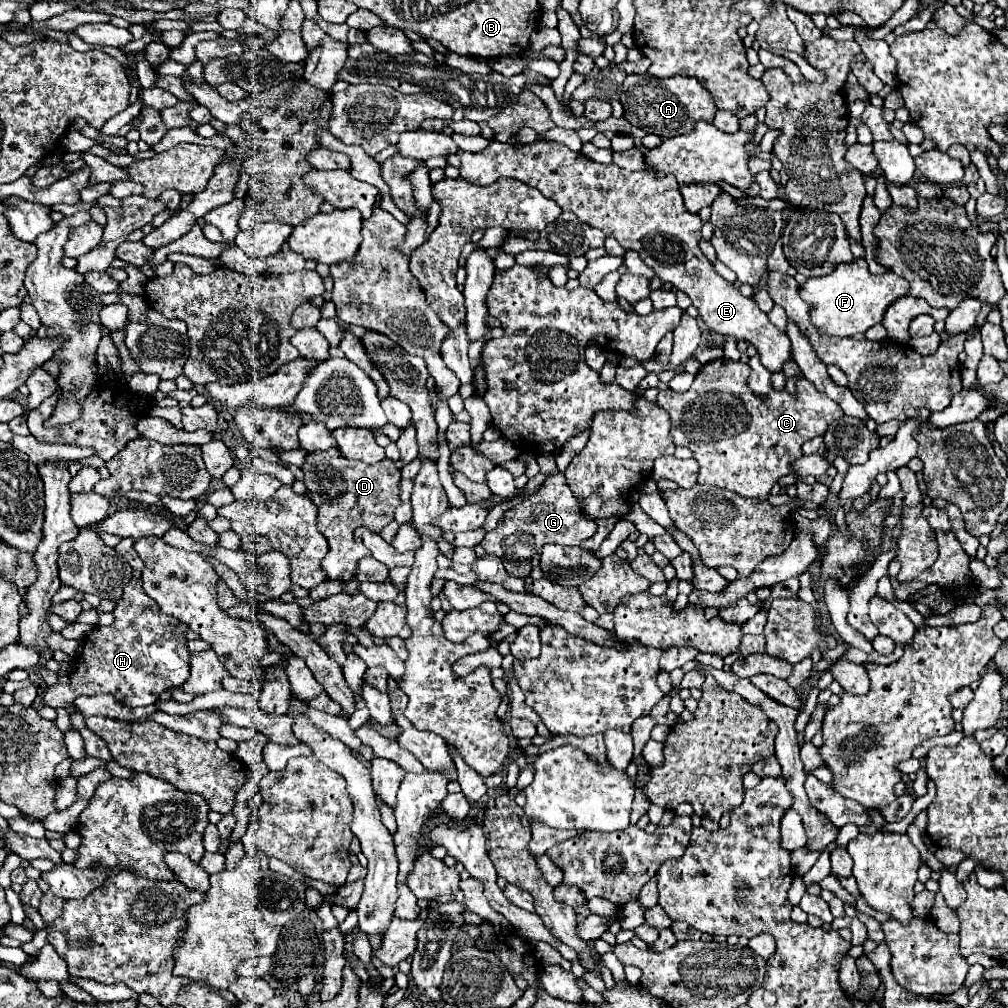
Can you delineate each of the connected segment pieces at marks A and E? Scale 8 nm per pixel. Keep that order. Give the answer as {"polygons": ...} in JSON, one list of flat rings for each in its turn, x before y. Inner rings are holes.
{"polygons":[[[649,73,627,75,627,79,623,81,619,101,625,109,623,117,631,125,641,127,647,133,655,133,665,139,693,131,697,121,711,123,717,113,717,107,709,91,705,91,705,87,701,87,701,83,695,77,683,77,683,75,675,75,667,79,657,79]],[[491,141,491,145,479,153,459,151,461,157,461,177,473,185,491,185,501,177,517,179,525,185,539,189,545,197,555,201,563,211,573,211,583,223,601,229,607,237,615,237,623,249,635,249,641,259,655,271,655,275,663,283,671,283,675,289,687,293,693,305,699,309,705,325,723,337,731,337,737,341,747,341,757,347,763,365,771,371,783,371,783,365,791,359,791,341,779,331,769,317,757,307,757,303,749,297,743,297,733,283,725,281,711,265,711,261,701,253,701,219,695,213,689,213,683,205,683,197,679,193,679,183,671,179,671,175,659,175,653,171,625,171,617,165,601,165,585,157,583,153,575,153,569,147,555,141,533,141,523,147,511,147,507,143]]]}

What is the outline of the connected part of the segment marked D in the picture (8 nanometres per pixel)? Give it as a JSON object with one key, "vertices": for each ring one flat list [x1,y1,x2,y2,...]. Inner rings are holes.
{"vertices":[[331,447,329,451,307,453,303,463,303,475,303,483,307,485,307,497,319,509,317,527,329,543,329,553,321,561,323,571,329,579,343,579,343,591,355,593,359,589,359,583,353,579,357,561,371,553,359,539,353,537,353,531,357,527,369,527,369,531,379,533,387,523,393,521,393,511,399,505,401,473,391,459,367,465,361,461,349,461,341,455,337,447],[339,487,343,487,343,491,337,491]]}

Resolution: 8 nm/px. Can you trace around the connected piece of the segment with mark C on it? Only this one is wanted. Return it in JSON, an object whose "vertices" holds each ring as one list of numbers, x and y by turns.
{"vertices":[[715,359,707,365,703,365,703,371,695,375,693,385,685,393,675,393,671,389,659,391,657,405,663,407,671,415,673,425,673,441,675,445,685,445,693,451,695,461,699,463,699,483,723,487,729,491,735,491,741,497,757,497,767,499,771,487,785,475,793,473,791,463,799,457,803,457,801,445,817,435,825,435,829,423,835,419,845,417,841,407,829,399,825,393,817,391,813,383,807,379,797,381,797,397,791,397,787,389,777,391,773,389,767,399,759,399,751,393,747,385,747,377,751,373,751,367,741,361,729,361,729,359]]}

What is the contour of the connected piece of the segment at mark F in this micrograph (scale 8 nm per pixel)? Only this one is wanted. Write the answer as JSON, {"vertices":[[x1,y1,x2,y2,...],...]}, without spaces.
{"vertices":[[855,259,845,265,839,265,833,273,825,277,807,279,807,283,801,285,801,297,813,305,813,325,821,333,835,337,853,337,855,333,865,333,869,327,881,323,887,307,895,299,907,295,907,291,909,283,905,283,905,279,897,277,891,271,883,275,871,275,865,259]]}

